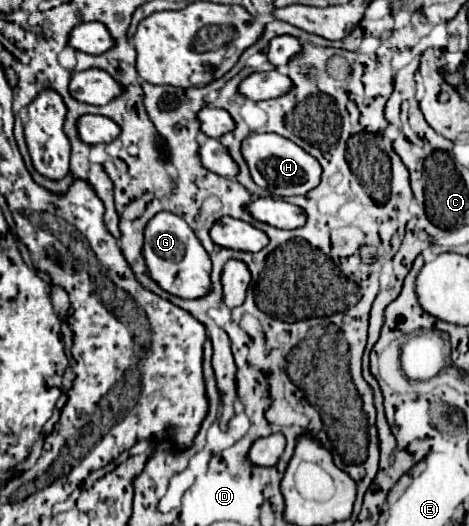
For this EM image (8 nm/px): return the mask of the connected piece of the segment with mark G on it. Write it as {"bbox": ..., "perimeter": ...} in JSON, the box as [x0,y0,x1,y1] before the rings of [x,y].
{"bbox":[145,212,211,298],"perimeter":[[[159,212],[145,228],[145,260],[151,272],[151,278],[169,294],[179,298],[203,298],[211,292],[211,258],[203,250],[201,242],[195,238],[191,226],[171,214]]]}

